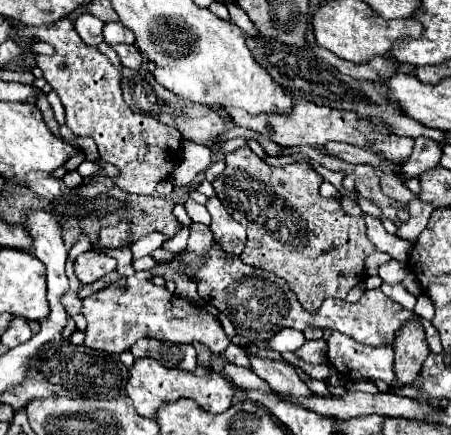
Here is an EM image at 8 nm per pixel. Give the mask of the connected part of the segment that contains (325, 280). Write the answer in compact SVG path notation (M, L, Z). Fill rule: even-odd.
M241 146L225 156L225 170L213 180L215 196L227 212L247 230L247 244L239 256L245 264L269 270L287 280L297 294L301 306L309 312L321 308L325 298L345 298L353 286L365 280L365 258L375 252L365 236L365 222L361 216L347 214L339 200L329 200L319 194L323 178L307 164L293 162L289 166L269 166L255 156L247 146Z

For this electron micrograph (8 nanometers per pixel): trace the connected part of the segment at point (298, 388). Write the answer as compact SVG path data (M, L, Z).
M247 350L249 366L251 370L265 380L275 392L289 394L289 396L313 396L313 392L305 386L305 382L297 376L297 372L285 364L283 360L271 360L271 358L259 358Z

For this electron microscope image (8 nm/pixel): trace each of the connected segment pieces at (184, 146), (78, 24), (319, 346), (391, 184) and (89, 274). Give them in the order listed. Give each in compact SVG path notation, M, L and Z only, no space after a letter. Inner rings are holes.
M181 142L181 160L169 174L169 182L173 186L189 186L197 174L201 174L211 164L211 152L205 146L197 146L195 142Z
M83 12L83 14L77 16L77 20L75 20L75 30L79 32L79 36L81 36L81 40L83 40L85 44L97 46L97 44L103 42L103 34L101 34L103 22L101 22L99 18L87 14L87 12Z
M323 338L307 340L295 354L309 364L323 364L327 360L327 342Z
M391 174L391 176L381 176L381 192L383 192L385 196L401 202L401 204L405 204L405 202L409 202L409 200L415 198L415 194L409 192L409 188L407 188L407 186L401 182L401 178L395 176L395 174Z
M89 250L75 258L73 268L75 268L75 276L83 284L91 284L91 282L103 278L107 272L113 272L117 268L117 260L111 256L103 256L95 250Z

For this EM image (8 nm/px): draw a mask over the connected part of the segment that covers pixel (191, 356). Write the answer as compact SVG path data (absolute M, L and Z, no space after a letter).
M145 338L145 340L137 340L131 346L131 354L135 358L149 356L167 368L179 368L187 372L193 372L197 366L197 358L195 358L197 352L191 344L173 344L165 340Z

